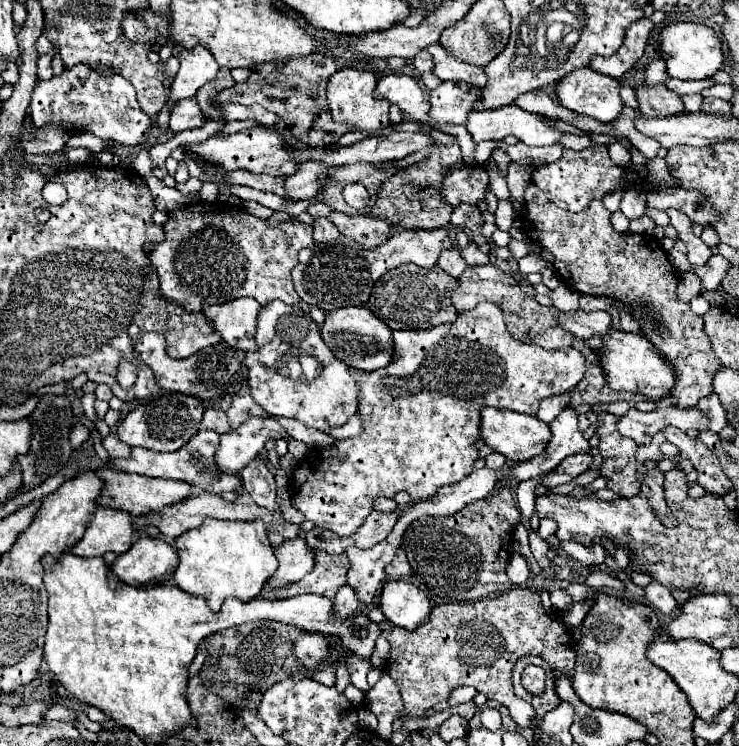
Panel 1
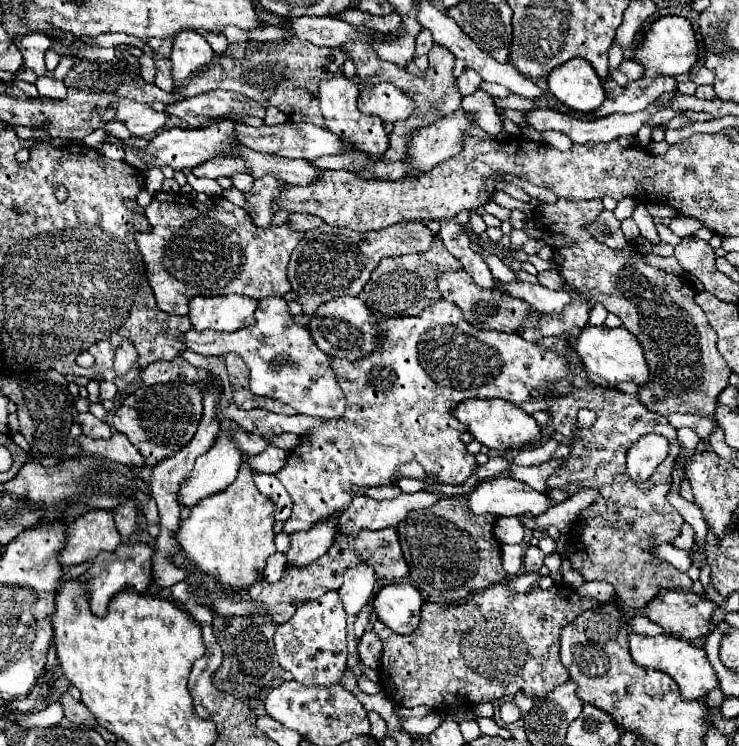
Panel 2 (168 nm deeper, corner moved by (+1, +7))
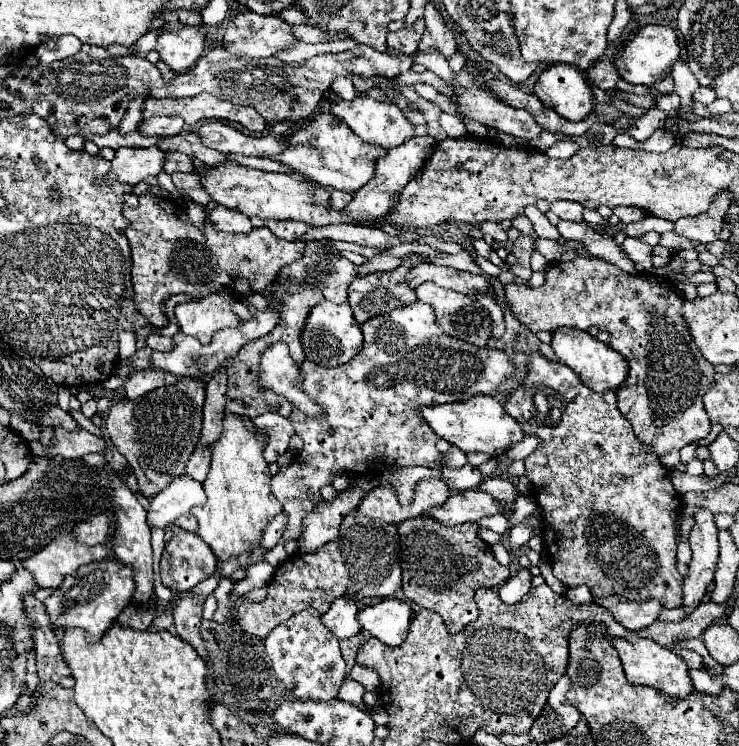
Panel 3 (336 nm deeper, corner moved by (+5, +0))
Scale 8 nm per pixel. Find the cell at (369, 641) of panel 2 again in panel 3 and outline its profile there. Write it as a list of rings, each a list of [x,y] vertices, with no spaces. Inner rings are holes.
[[[355,665],[349,673],[349,677],[357,683],[361,683],[365,687],[365,691],[377,691],[379,687],[379,677],[375,671],[367,669],[367,667],[361,667],[361,665]]]

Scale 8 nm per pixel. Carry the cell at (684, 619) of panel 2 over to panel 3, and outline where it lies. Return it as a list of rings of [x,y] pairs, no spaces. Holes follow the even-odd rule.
[[[601,597],[601,599],[595,599],[593,603],[605,607],[625,629],[629,631],[639,631],[647,625],[651,625],[659,611],[663,609],[659,601],[645,601],[645,603],[633,603],[633,601],[627,601],[623,597]]]

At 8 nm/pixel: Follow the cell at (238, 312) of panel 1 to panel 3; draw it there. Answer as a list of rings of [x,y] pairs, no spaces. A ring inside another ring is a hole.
[[[211,295],[203,297],[201,301],[177,305],[175,317],[183,333],[197,337],[203,345],[207,345],[215,331],[237,327],[241,323],[231,311],[231,303],[235,303],[233,295]]]

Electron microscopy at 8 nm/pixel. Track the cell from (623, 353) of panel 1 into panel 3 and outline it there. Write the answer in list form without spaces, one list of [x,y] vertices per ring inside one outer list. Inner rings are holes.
[[[555,329],[555,331],[551,331],[551,347],[553,347],[559,363],[571,367],[581,377],[581,381],[597,393],[613,391],[625,381],[627,363],[621,359],[621,355],[617,351],[613,351],[611,347],[607,347],[605,343],[591,337],[587,331]]]

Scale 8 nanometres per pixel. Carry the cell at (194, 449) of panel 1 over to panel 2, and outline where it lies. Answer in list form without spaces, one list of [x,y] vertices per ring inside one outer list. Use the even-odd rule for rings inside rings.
[[[113,432],[109,440],[93,440],[81,434],[75,440],[75,444],[79,444],[87,454],[93,454],[93,456],[103,456],[113,462],[121,462],[137,468],[145,466],[145,458],[141,456],[141,452],[125,438],[125,434],[119,434],[119,432]]]

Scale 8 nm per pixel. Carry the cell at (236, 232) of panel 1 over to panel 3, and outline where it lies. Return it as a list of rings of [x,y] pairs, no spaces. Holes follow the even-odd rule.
[[[139,195],[137,207],[123,207],[129,227],[125,237],[131,247],[131,283],[133,283],[133,301],[137,311],[155,327],[165,327],[167,317],[163,315],[163,301],[171,293],[191,293],[191,295],[211,295],[215,289],[223,287],[231,293],[249,295],[249,291],[263,293],[263,287],[279,275],[285,263],[297,261],[305,243],[285,241],[275,237],[267,227],[253,229],[251,233],[223,233],[215,231],[213,225],[205,219],[205,231],[201,233],[187,217],[185,209],[171,201],[155,195]]]

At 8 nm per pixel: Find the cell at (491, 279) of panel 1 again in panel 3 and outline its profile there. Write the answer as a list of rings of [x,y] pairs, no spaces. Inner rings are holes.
[[[423,283],[419,287],[415,287],[415,295],[417,299],[421,299],[421,303],[427,303],[435,309],[435,317],[437,317],[437,325],[441,325],[441,329],[451,335],[451,337],[457,337],[459,341],[467,341],[467,343],[473,343],[477,347],[485,347],[487,341],[489,341],[489,315],[487,313],[481,313],[479,311],[479,305],[463,295],[463,293],[457,293],[457,291],[451,291],[451,289],[443,289],[443,287],[437,287],[435,283]]]

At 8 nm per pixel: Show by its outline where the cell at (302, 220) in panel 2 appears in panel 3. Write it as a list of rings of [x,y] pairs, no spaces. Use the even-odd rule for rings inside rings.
[[[265,221],[265,227],[269,227],[277,237],[293,241],[293,239],[299,239],[309,225],[301,221]]]

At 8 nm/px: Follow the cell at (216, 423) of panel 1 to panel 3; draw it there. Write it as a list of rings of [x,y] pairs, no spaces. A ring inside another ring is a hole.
[[[263,413],[259,417],[255,417],[253,423],[257,429],[267,431],[269,443],[265,447],[265,459],[269,463],[275,463],[275,459],[287,451],[289,441],[291,441],[293,429],[291,429],[289,421],[277,413]]]

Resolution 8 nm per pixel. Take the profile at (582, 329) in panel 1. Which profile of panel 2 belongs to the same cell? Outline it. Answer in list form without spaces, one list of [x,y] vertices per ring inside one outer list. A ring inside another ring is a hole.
[[[519,282],[519,284],[505,284],[503,288],[513,292],[513,296],[535,306],[541,314],[553,314],[553,312],[561,314],[565,306],[569,306],[571,302],[571,294],[567,294],[565,290],[549,290],[539,284],[535,286],[529,282]]]

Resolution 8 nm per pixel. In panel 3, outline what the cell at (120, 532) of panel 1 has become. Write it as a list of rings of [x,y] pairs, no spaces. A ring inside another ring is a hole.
[[[65,533],[55,537],[45,549],[23,559],[23,567],[33,575],[37,587],[57,589],[63,577],[73,575],[81,565],[101,561],[107,555],[105,545],[87,547],[75,541],[73,535]]]

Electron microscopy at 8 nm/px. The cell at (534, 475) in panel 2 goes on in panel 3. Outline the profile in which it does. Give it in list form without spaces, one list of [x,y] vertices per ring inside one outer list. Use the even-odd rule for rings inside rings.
[[[489,477],[485,479],[477,489],[489,493],[491,497],[497,497],[497,501],[505,501],[507,505],[511,505],[517,499],[517,489],[511,481],[507,479],[499,479],[499,477]]]

